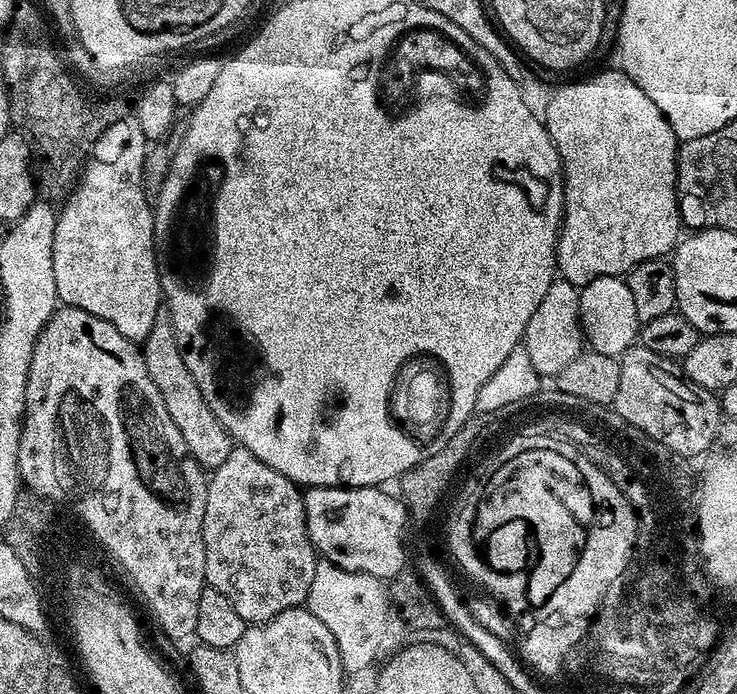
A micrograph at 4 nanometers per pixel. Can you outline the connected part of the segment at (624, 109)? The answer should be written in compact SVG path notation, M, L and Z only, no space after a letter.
M613 70L613 72L596 72L589 80L576 80L573 84L564 84L560 89L553 91L548 97L548 103L542 113L544 127L548 129L550 138L558 150L560 159L560 171L564 173L564 222L560 225L560 237L556 243L556 266L559 275L577 286L583 286L593 282L603 275L623 277L625 274L637 268L642 262L647 260L658 260L667 257L675 249L681 239L682 221L680 218L680 207L676 201L676 154L678 151L678 141L670 122L634 86L634 82L626 73Z

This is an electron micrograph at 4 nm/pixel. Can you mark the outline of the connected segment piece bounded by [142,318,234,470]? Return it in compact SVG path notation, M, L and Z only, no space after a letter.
M161 318L154 322L154 330L150 330L150 334L142 341L142 351L148 367L148 376L154 382L154 386L158 386L166 410L170 418L174 418L174 426L178 426L186 442L188 453L205 470L222 466L222 462L226 462L226 458L232 453L234 441L222 426L222 422L214 418L214 410L210 410L206 398L202 398L202 390L198 390L198 382L194 382L194 374L186 370L186 362L183 354L180 353L171 320Z

